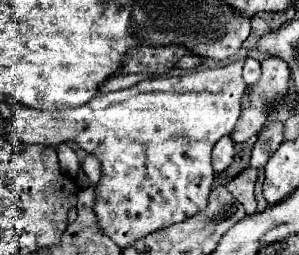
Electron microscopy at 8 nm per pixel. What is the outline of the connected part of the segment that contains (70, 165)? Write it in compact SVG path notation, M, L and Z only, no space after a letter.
M60 144L60 146L58 146L58 160L60 160L60 166L64 168L66 174L76 176L78 168L80 168L80 162L78 162L74 150L72 150L68 144Z

